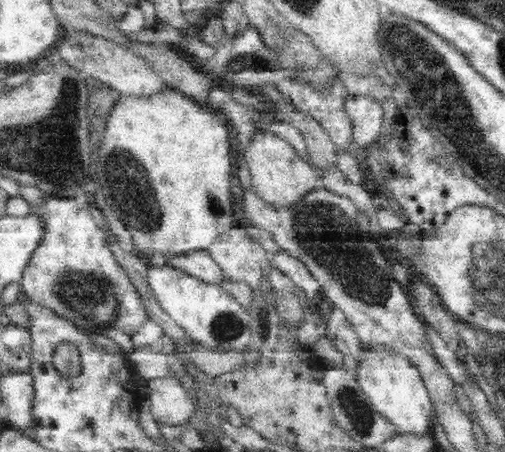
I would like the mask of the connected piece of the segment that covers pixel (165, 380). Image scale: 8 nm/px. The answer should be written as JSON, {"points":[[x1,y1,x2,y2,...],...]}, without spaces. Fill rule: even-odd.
{"points":[[173,376,157,377,147,383,147,399,156,421,169,425,185,424,195,413,191,391]]}

